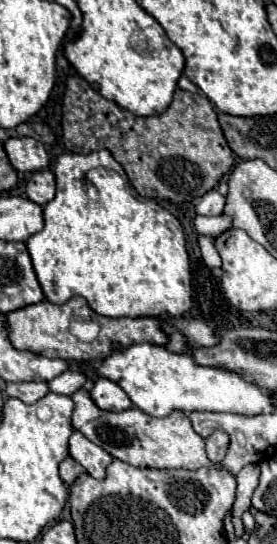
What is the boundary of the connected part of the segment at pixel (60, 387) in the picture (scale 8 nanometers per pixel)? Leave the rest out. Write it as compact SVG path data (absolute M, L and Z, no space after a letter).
M67 370L47 382L50 391L60 395L72 395L86 382L87 377L82 370Z

